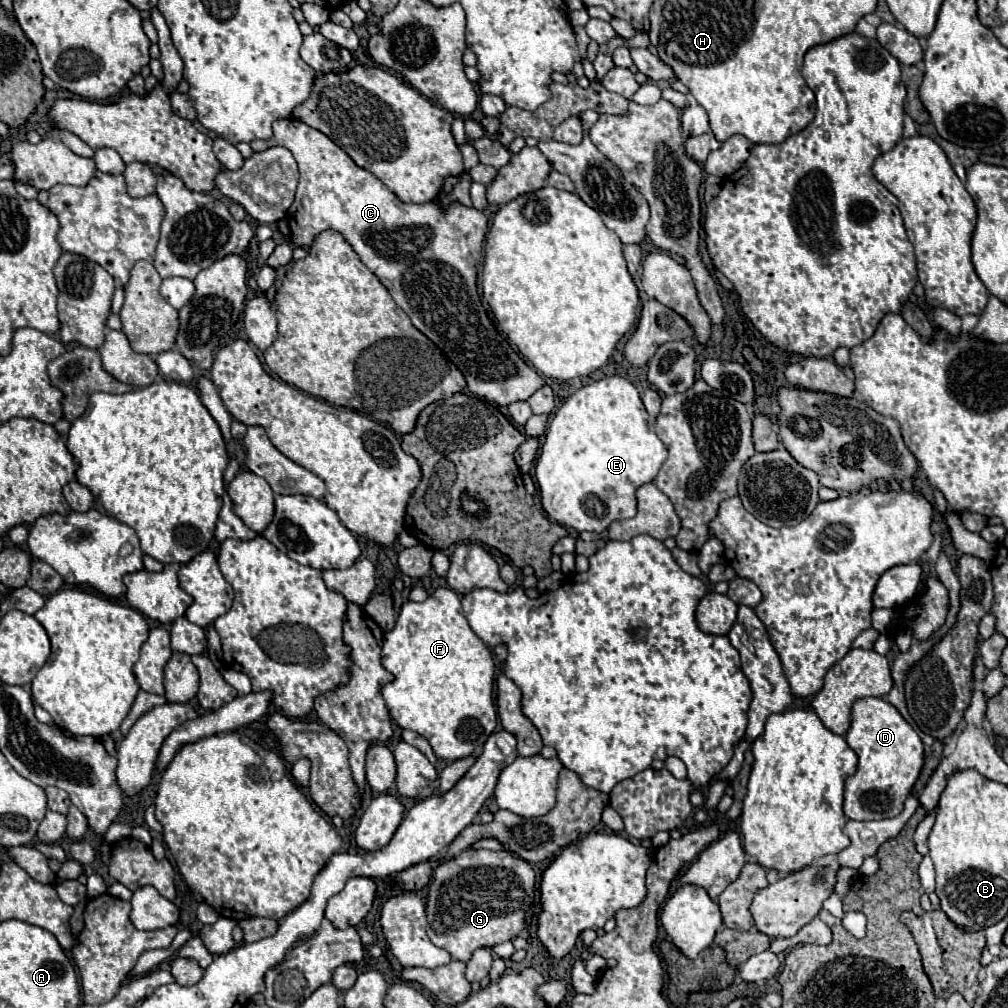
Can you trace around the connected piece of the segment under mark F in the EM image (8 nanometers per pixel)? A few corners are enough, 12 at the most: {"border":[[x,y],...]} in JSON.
{"border":[[453,589],[385,633],[389,715],[445,761],[497,727],[495,663]]}

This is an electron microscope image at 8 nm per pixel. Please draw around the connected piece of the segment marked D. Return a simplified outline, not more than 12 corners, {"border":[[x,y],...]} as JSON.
{"border":[[881,697],[855,701],[845,815],[897,817],[923,741]]}

